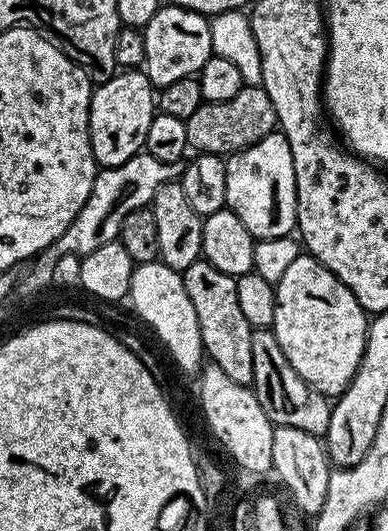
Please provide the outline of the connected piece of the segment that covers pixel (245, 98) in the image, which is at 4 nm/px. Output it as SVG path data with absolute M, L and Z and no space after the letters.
M244 84L239 95L222 101L205 101L185 120L187 127L187 143L189 149L197 153L215 153L232 155L240 149L259 143L268 133L278 128L275 107L271 107L271 99L262 85Z

